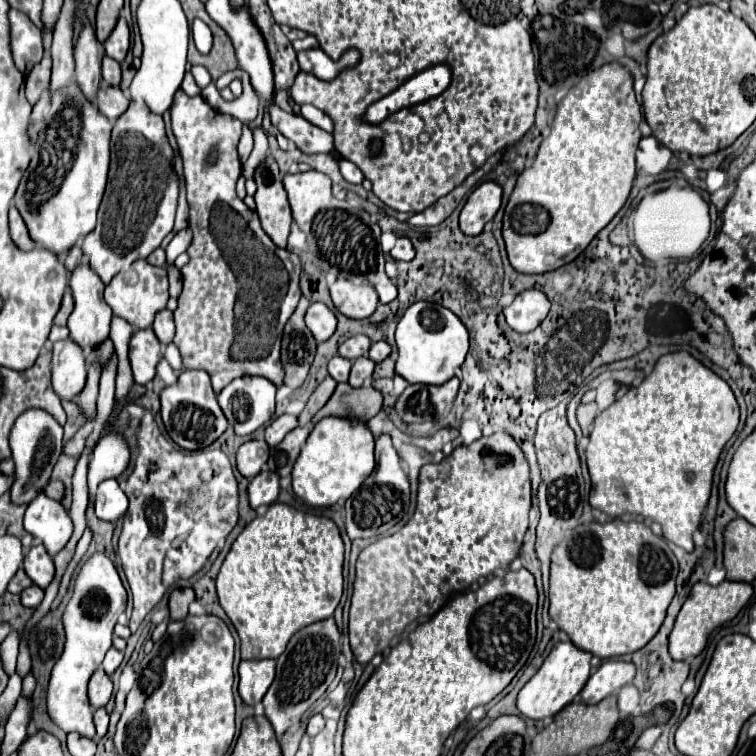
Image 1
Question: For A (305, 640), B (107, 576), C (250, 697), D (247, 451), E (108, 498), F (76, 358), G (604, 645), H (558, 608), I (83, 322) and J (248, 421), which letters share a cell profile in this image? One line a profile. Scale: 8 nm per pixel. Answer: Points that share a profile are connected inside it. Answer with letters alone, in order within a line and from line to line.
A
B
C
D
E
F
G H
I
J

